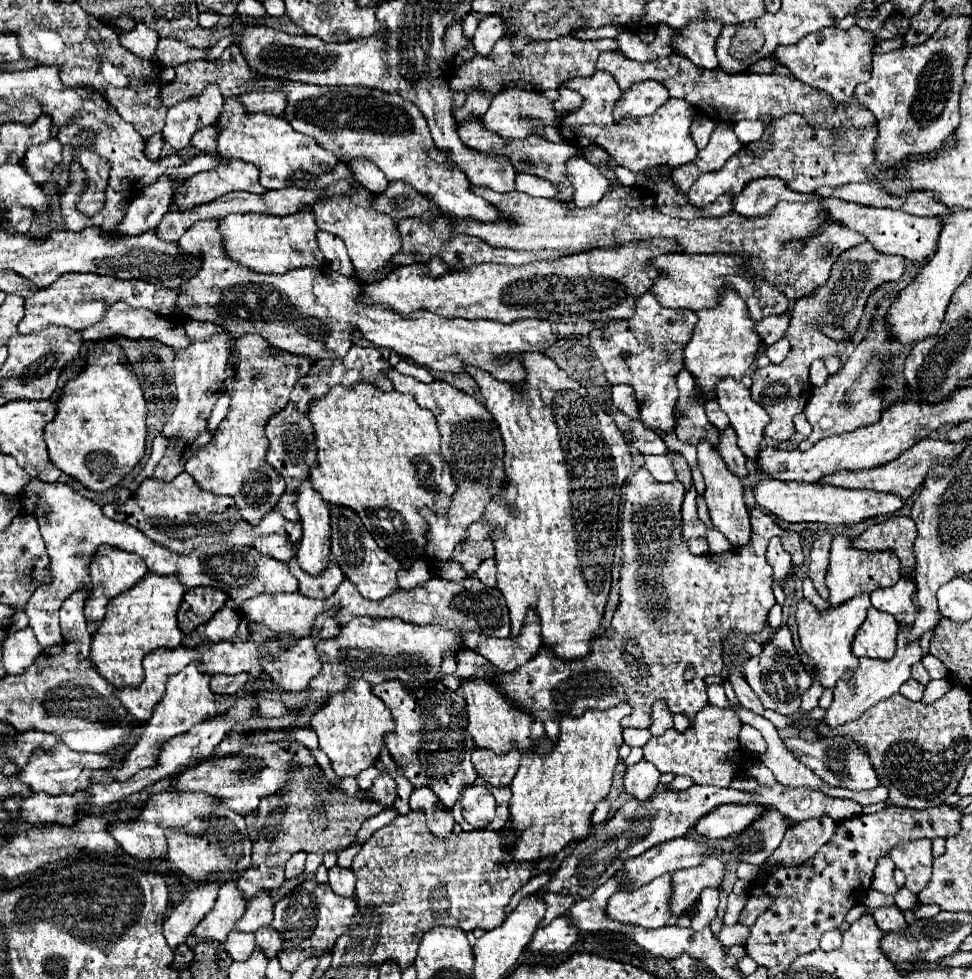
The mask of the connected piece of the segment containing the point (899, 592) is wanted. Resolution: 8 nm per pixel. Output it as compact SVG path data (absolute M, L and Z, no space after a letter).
M901 578L891 588L879 588L879 592L873 592L871 604L873 604L873 608L877 608L881 612L893 614L893 618L899 624L913 624L915 612L917 612L917 608L911 602L913 590L915 590L915 584Z

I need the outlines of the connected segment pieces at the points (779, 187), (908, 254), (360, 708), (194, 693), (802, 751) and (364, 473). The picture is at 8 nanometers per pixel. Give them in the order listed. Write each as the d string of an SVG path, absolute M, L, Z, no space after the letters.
M767 176L751 180L735 198L733 206L735 212L741 216L765 216L775 208L775 204L789 200L789 202L811 202L815 200L815 194L799 194L791 192L783 180Z
M821 198L821 206L827 214L827 222L823 226L819 226L819 232L823 232L823 228L827 228L829 222L835 222L843 228L849 228L853 232L863 234L867 238L867 242L871 242L877 252L897 254L897 256L903 256L911 262L925 260L937 248L941 220L935 216L913 216L913 214L893 210L893 208L873 208L873 206L845 202L839 198Z
M351 678L349 688L331 694L329 700L311 716L311 728L319 736L319 750L325 752L337 776L357 776L363 768L373 766L383 746L383 734L393 730L391 712L379 700L363 678Z
M199 662L185 666L185 668L183 668L179 674L175 674L175 676L169 676L165 696L163 696L161 702L155 706L153 716L143 724L141 736L139 736L139 740L135 742L135 746L127 752L121 770L115 774L115 780L125 782L125 780L129 780L133 774L137 774L141 768L153 766L153 764L157 762L159 748L161 748L169 738L173 738L173 736L177 736L177 734L183 734L183 732L189 732L193 724L201 722L201 720L205 720L205 718L209 718L209 716L213 716L213 714L217 712L217 708L215 708L215 694L213 694L211 688L209 688L209 680L211 680L211 676L207 676L207 674L203 672L203 664L199 664Z
M845 736L821 738L815 744L805 742L801 738L785 738L785 746L801 764L809 766L829 786L841 786L841 788L849 788L849 790L869 790L869 788L875 788L879 784L877 774L867 760L867 754Z
M359 382L355 388L329 388L327 396L311 402L307 418L311 420L317 446L317 466L311 470L311 482L323 500L353 508L375 542L397 556L401 564L409 566L415 560L423 560L423 534L427 524L423 524L417 510L421 506L443 510L457 488L439 450L435 416L429 410L419 408L411 394L399 394L395 390L383 392L371 384Z

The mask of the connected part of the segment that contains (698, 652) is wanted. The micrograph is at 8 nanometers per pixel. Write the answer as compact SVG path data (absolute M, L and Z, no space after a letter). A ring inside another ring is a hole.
M643 466L637 470L625 486L625 510L623 510L623 558L621 558L621 602L615 610L611 626L599 636L591 640L591 652L583 658L563 660L555 656L547 646L539 650L535 658L531 658L525 666L517 668L515 672L501 672L491 666L487 672L495 674L495 680L501 684L503 692L517 700L517 704L537 716L541 722L557 722L559 716L581 716L589 708L611 708L619 702L629 702L633 706L631 716L623 720L623 728L649 728L649 712L653 700L665 698L669 702L669 710L673 714L683 712L689 720L707 704L707 684L703 682L707 676L719 674L723 668L723 638L729 632L757 632L767 622L767 612L775 604L773 598L773 576L771 566L765 562L765 550L773 536L781 538L785 550L793 556L793 568L789 574L795 572L795 566L803 562L799 534L793 530L785 530L771 520L771 516L763 514L759 508L751 510L751 528L753 536L751 542L735 552L725 554L707 554L707 556L693 556L687 550L687 544L681 544L681 502L685 488L679 480L673 482L657 482L651 472ZM635 638L643 650L643 660L649 666L649 676L631 674L637 666L629 668L623 664L625 642ZM685 668L693 668L695 678L691 682L683 680Z

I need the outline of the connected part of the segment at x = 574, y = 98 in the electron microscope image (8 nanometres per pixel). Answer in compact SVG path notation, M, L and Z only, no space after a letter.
M561 84L559 92L561 92L561 96L559 96L559 100L555 102L555 112L557 112L559 116L565 116L567 112L573 112L575 108L579 108L579 104L583 104L583 100L581 100L583 96L579 96L575 90L567 88L565 84Z

